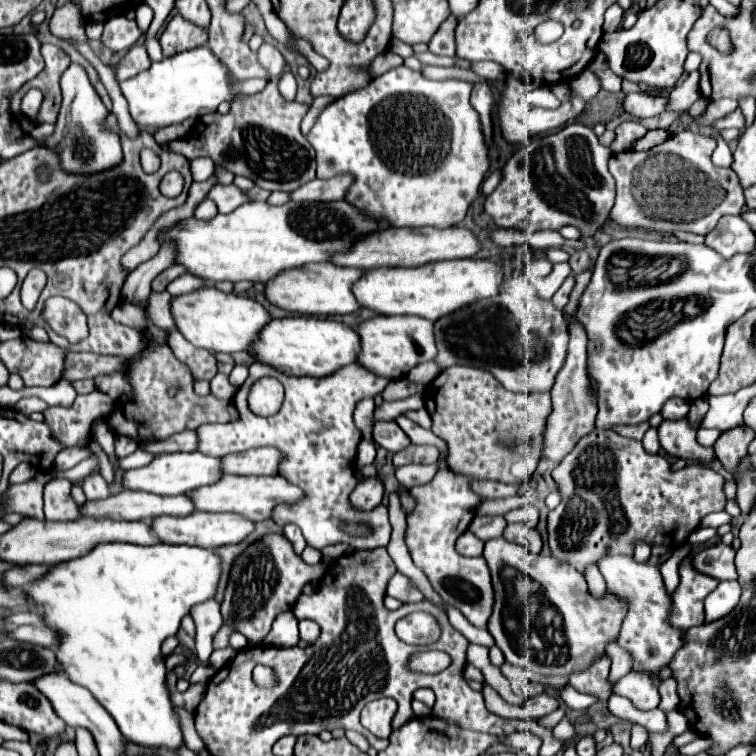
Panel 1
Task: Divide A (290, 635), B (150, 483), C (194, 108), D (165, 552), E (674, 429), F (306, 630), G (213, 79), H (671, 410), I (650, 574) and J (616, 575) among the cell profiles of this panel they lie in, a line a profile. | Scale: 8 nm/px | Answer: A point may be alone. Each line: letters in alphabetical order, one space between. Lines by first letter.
A
B
C G
D
E
F
H
I J

